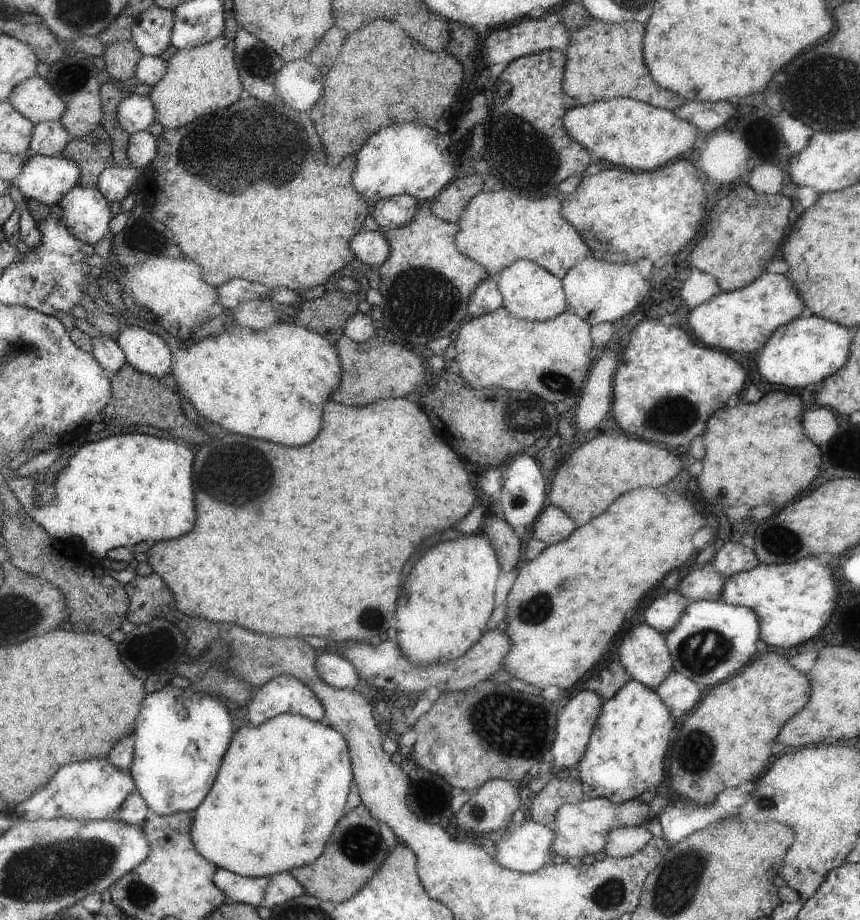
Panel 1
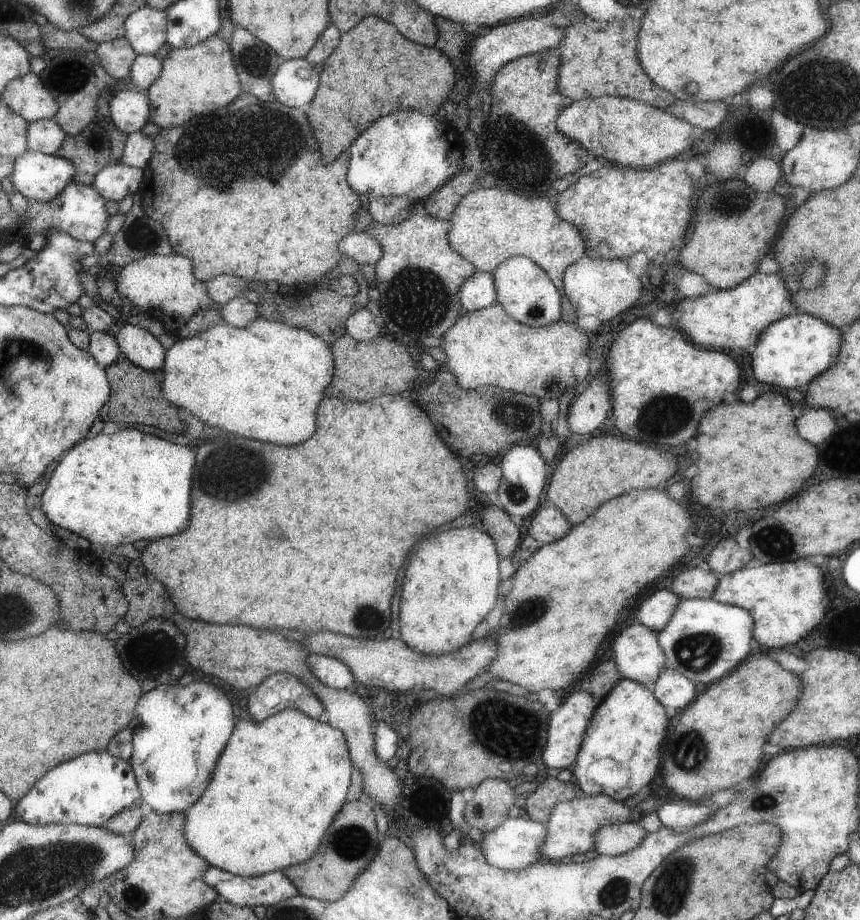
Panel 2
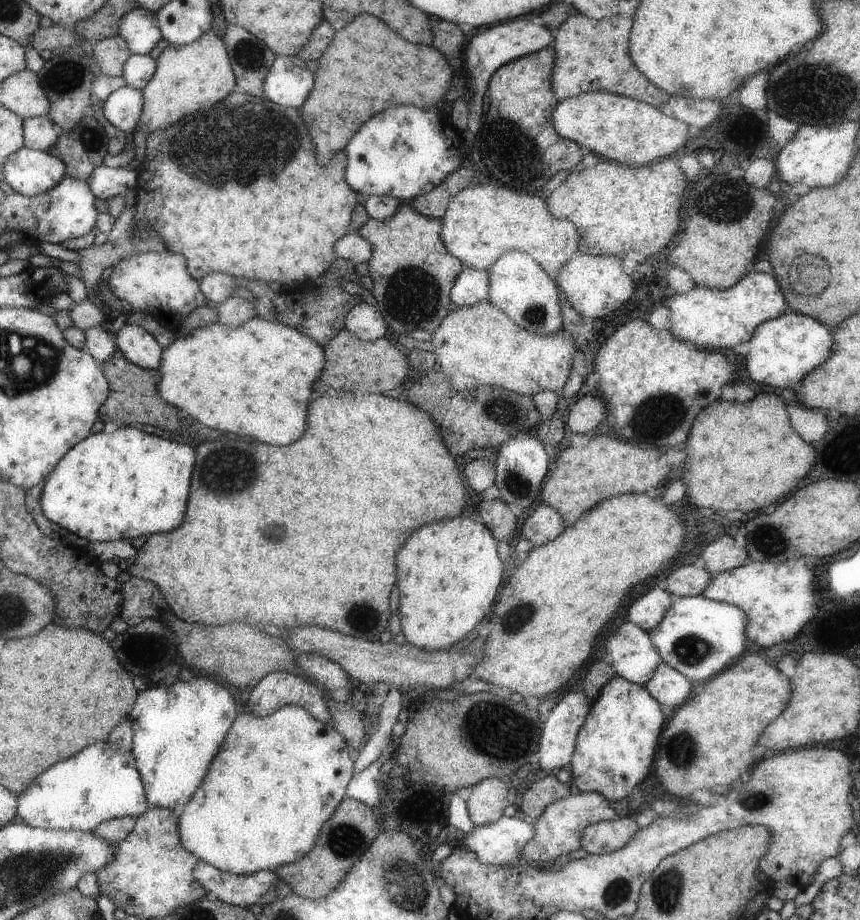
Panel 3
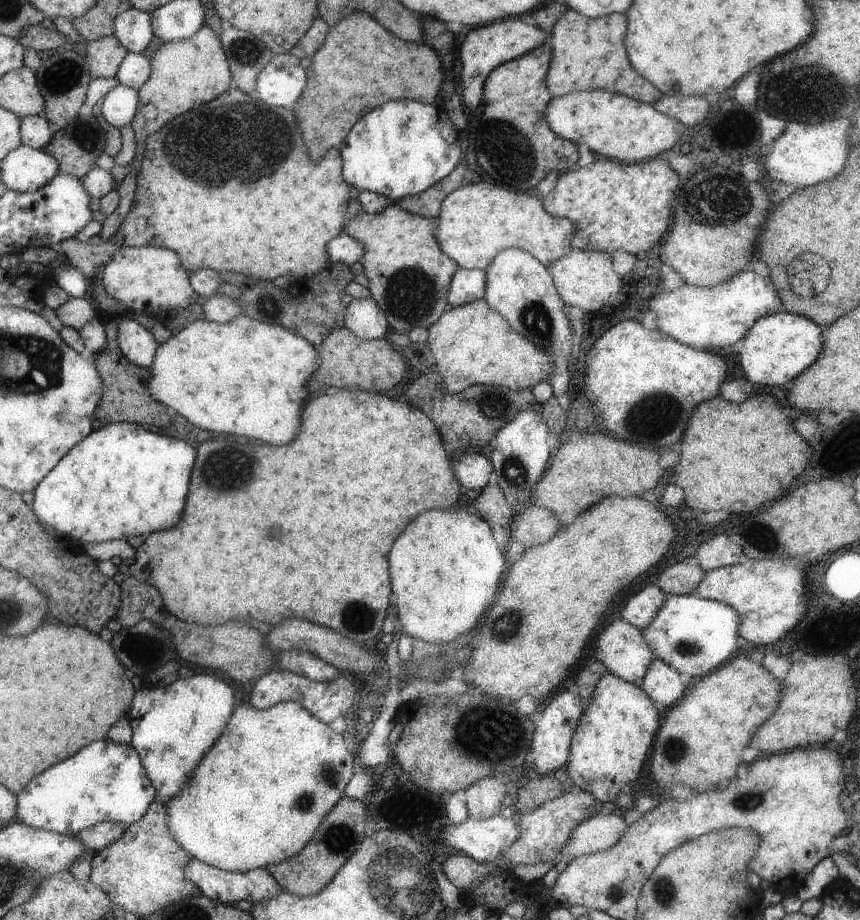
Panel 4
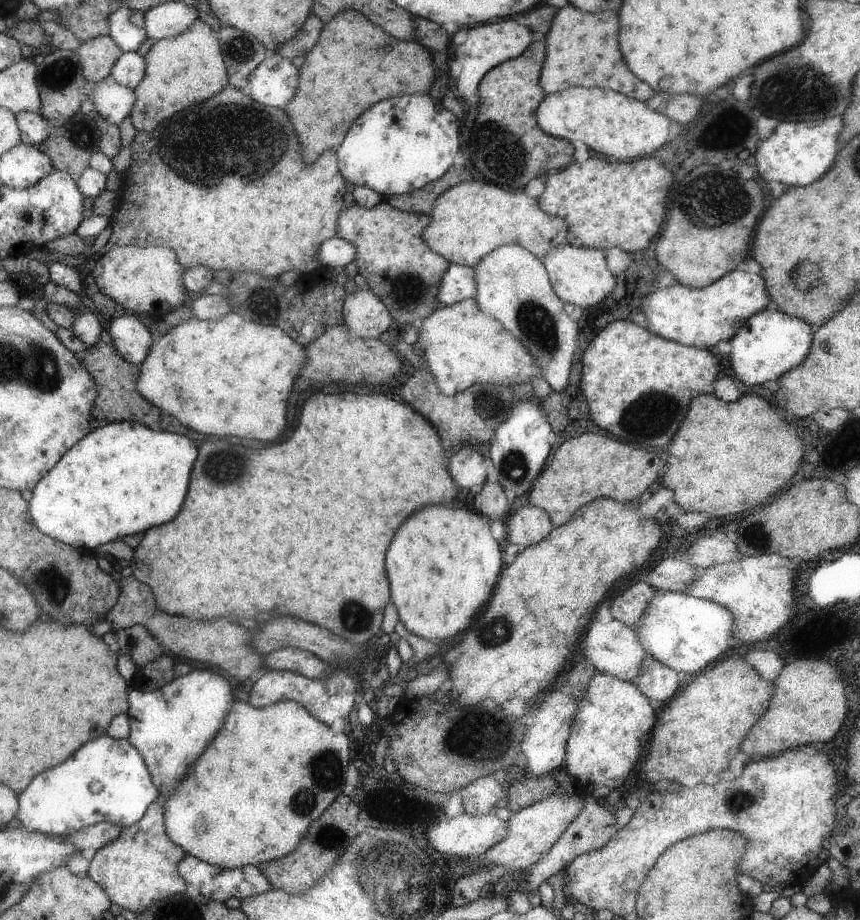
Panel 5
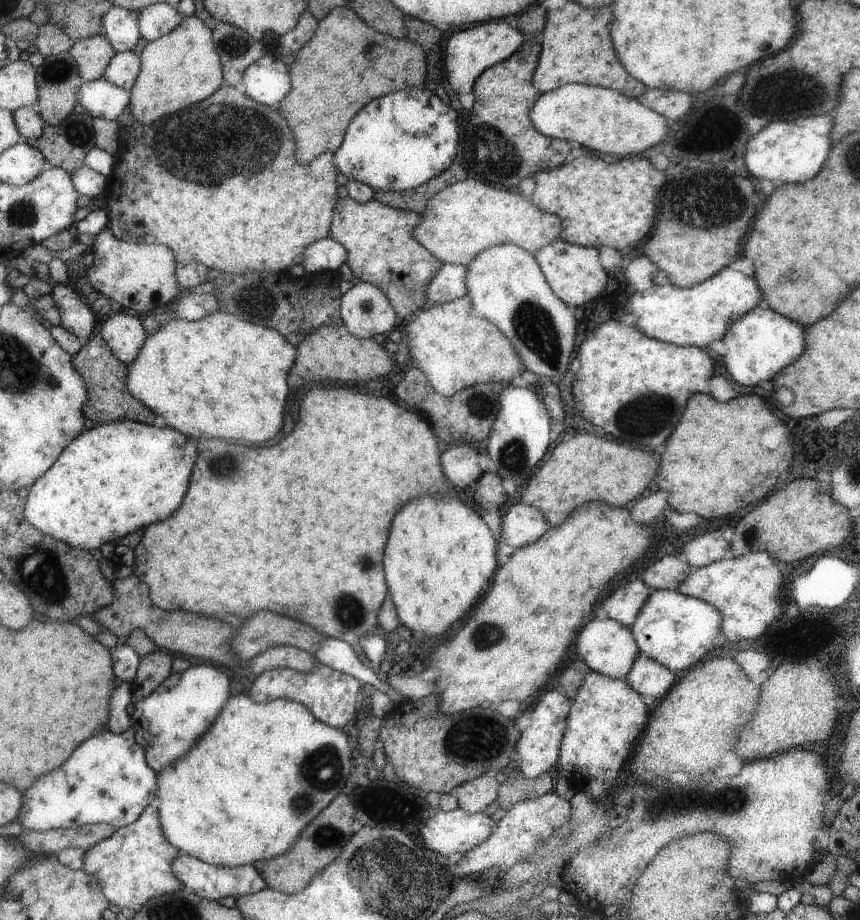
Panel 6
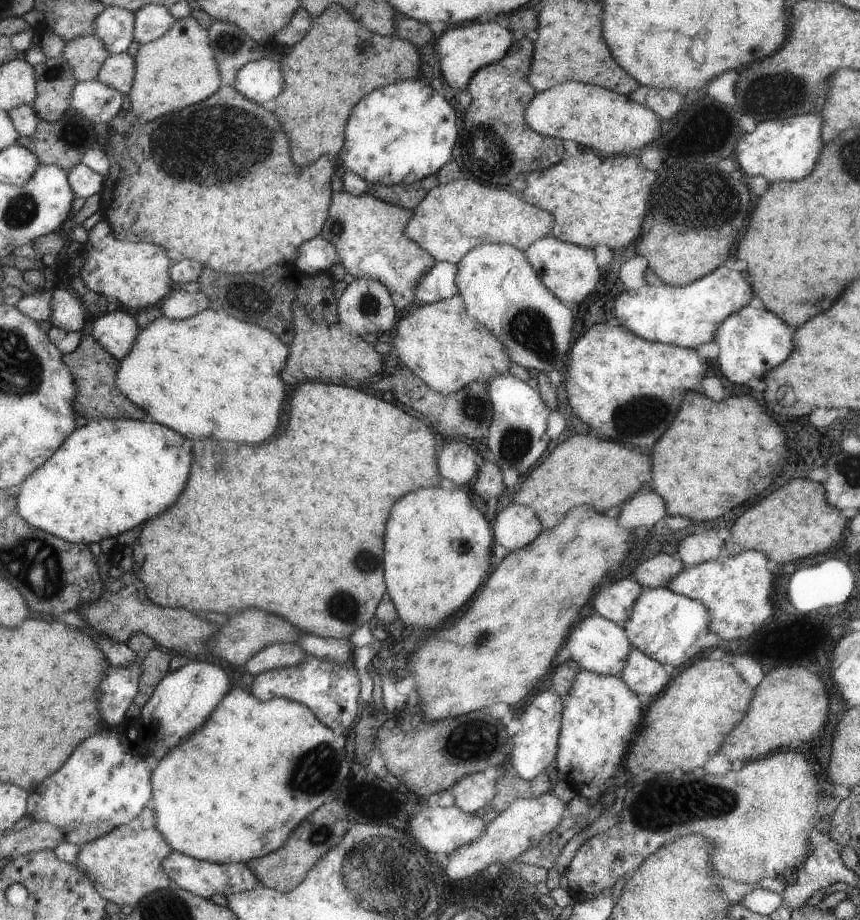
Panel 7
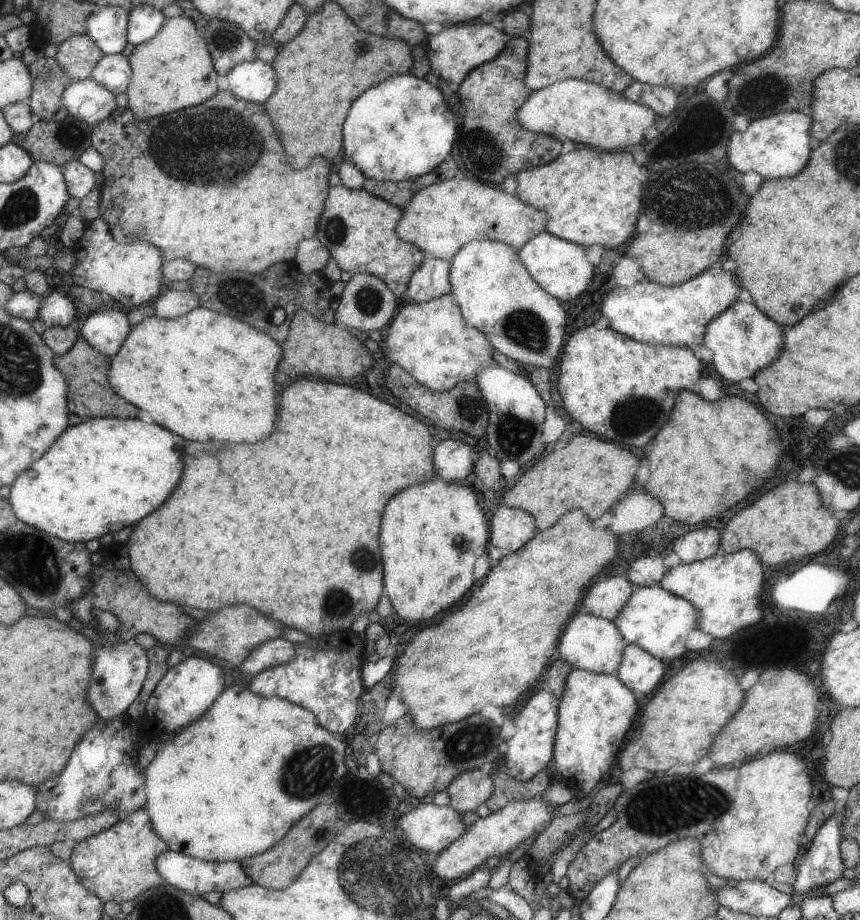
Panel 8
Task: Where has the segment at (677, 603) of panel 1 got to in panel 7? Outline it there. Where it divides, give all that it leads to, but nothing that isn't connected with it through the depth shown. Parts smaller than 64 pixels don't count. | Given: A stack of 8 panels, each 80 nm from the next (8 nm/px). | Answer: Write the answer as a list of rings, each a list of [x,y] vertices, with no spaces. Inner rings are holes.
[[[630,579],[617,580],[609,588],[605,586],[597,591],[588,611],[623,625],[632,614],[632,606],[645,589]]]

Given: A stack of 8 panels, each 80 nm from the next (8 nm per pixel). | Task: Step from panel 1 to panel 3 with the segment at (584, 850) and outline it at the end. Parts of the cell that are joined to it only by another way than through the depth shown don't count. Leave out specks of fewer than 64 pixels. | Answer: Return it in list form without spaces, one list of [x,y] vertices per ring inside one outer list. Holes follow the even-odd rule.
[[[572,791],[571,794],[557,799],[544,808],[533,824],[536,830],[534,836],[526,843],[520,853],[520,862],[535,865],[547,865],[561,854],[569,854],[582,846],[582,832],[586,826],[597,821],[612,821],[618,816],[611,807],[612,803],[602,794],[596,792],[579,793]]]

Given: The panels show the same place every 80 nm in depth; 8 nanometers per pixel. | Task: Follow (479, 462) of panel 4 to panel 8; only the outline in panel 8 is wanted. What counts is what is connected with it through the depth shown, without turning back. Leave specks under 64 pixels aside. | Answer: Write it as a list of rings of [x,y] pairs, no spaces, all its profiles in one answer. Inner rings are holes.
[[[446,438],[441,440],[433,448],[433,468],[437,471],[436,476],[441,477],[446,482],[463,480],[467,474],[472,471],[473,462],[471,462],[472,449],[462,441],[456,441]]]

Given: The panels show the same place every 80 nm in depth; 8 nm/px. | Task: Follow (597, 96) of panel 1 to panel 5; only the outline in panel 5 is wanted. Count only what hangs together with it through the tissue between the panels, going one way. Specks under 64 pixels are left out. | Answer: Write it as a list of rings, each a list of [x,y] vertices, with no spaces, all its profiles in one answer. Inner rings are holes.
[[[567,3],[555,11],[549,32],[542,39],[547,50],[539,81],[547,94],[559,93],[567,86],[609,89],[641,102],[653,94],[653,90],[633,76],[623,62],[621,50],[617,48],[617,12],[588,13]]]

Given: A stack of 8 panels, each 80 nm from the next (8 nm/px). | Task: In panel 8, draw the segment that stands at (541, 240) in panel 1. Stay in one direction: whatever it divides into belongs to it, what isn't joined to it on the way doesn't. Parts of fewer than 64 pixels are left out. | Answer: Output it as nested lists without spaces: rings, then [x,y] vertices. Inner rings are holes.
[[[445,180],[418,190],[403,208],[403,214],[396,224],[396,235],[406,243],[416,246],[434,259],[450,261],[463,245],[474,240],[487,239],[502,242],[519,250],[530,238],[544,230],[548,224],[548,214],[529,206],[515,194],[508,194],[499,187],[481,184],[479,180]]]

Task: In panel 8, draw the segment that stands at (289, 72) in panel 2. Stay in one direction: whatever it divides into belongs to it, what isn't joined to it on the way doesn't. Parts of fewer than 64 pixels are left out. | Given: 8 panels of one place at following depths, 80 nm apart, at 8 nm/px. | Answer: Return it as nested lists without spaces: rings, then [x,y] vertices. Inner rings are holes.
[[[261,59],[235,65],[226,77],[227,90],[246,101],[263,104],[275,90],[275,72]]]

